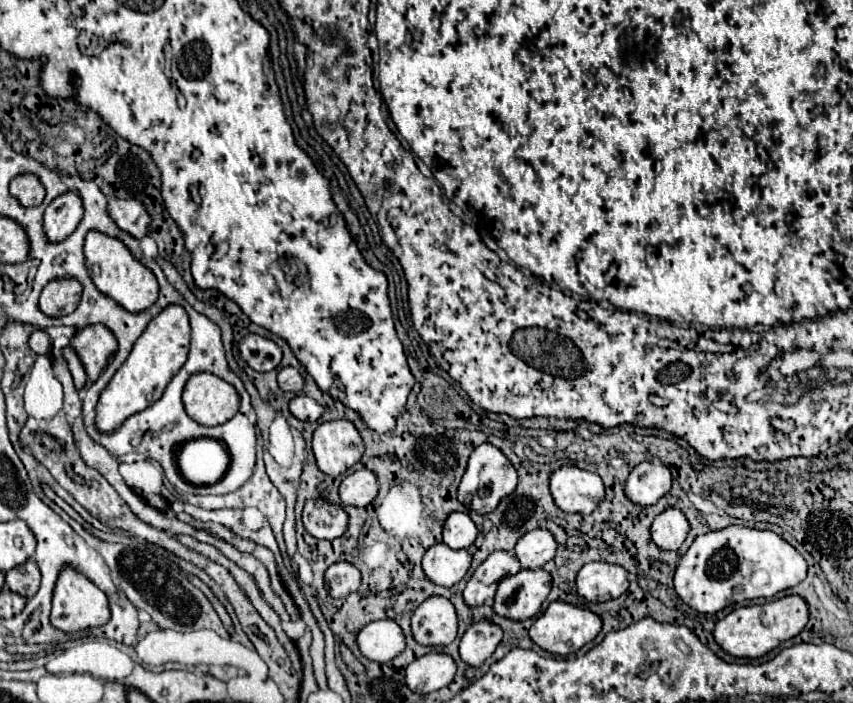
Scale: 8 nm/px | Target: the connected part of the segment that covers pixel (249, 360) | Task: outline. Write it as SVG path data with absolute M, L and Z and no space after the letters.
M247 335L237 345L241 359L255 371L273 371L281 361L281 349L261 335Z

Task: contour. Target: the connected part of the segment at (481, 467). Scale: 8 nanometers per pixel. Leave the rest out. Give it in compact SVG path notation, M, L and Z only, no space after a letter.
M485 443L485 445L479 445L471 453L467 471L457 489L457 499L469 511L477 511L479 515L489 515L491 511L495 511L495 507L501 503L503 497L507 497L507 495L511 495L511 491L515 491L515 487L517 487L515 467L509 463L509 459L497 447Z

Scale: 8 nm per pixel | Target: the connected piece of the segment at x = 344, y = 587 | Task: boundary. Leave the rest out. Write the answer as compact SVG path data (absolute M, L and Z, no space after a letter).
M333 563L327 573L327 591L333 599L345 599L349 593L357 591L361 585L361 573L351 563Z

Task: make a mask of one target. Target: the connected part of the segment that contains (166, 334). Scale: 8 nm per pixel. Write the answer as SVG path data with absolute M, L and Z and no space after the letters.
M169 305L165 307L143 331L143 335L135 341L131 355L127 361L119 367L119 371L113 375L109 385L103 389L99 403L95 407L95 427L99 433L113 433L117 431L123 421L149 405L153 405L173 379L173 375L185 365L187 353L189 353L189 337L191 327L187 313L181 305Z

